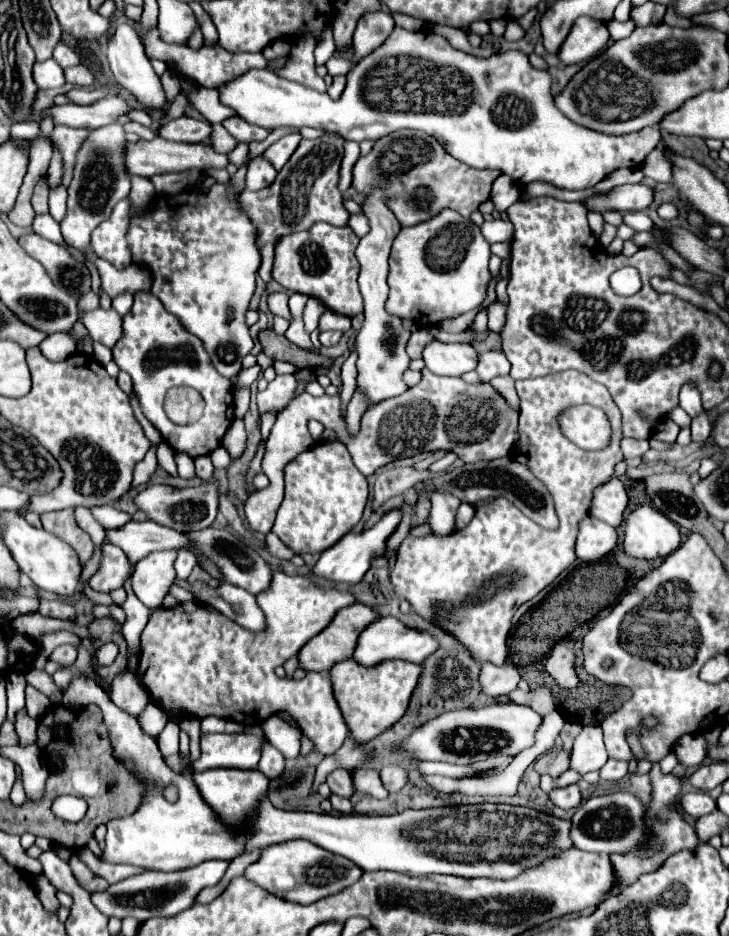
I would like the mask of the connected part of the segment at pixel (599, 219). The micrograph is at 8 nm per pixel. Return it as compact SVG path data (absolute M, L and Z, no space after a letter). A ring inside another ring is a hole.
M589 214L589 216L587 216L587 220L589 220L589 228L591 228L591 232L593 232L599 240L599 238L601 238L601 234L603 234L603 226L605 226L603 216L601 216L601 214Z

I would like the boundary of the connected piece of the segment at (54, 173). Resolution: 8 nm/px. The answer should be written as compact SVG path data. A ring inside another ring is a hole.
M50 138L47 141L53 148L53 155L47 170L47 180L50 188L55 188L61 185L63 178L63 162L60 151L53 146Z

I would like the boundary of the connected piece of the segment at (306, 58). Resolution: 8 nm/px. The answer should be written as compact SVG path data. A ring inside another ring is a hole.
M311 34L301 36L291 46L289 62L277 74L287 80L299 82L307 88L313 88L317 92L327 92L327 86L325 86L323 78L317 76L317 72L315 72L313 50L315 50L315 36L311 36Z

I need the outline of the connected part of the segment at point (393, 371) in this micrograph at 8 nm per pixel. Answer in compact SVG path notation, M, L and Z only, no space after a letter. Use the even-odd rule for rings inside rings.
M375 186L369 190L361 204L363 216L369 220L369 232L359 240L359 246L355 250L355 256L361 264L359 274L359 288L365 302L365 324L357 334L357 388L363 390L369 398L369 404L381 402L383 398L399 396L407 390L407 386L401 380L401 374L409 366L409 356L405 354L405 344L409 338L409 332L403 328L403 320L391 316L385 312L385 300L387 300L387 272L389 272L389 252L391 244L401 230L399 222L395 220L395 214L387 206L387 188Z

